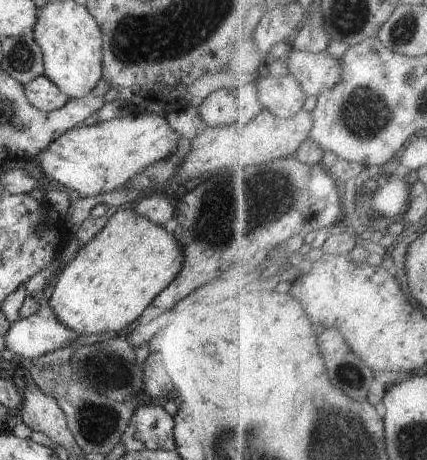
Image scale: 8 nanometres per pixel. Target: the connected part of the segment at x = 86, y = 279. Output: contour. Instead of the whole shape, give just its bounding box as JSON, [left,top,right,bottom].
[48,207,184,335]

